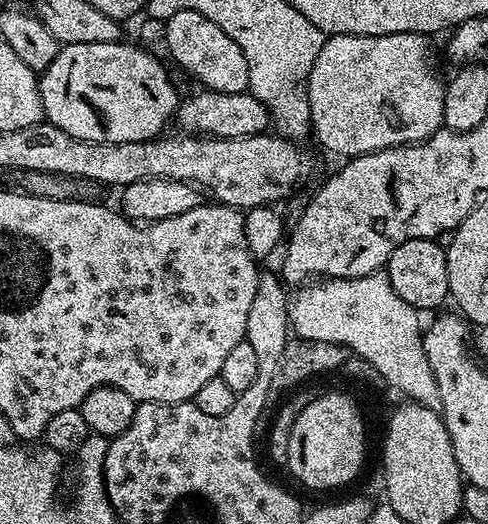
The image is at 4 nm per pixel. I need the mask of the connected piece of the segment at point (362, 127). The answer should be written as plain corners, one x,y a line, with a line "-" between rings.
333,33
325,36
322,51
318,51
318,59
314,59
314,67
310,67
308,80
308,102
312,116
311,136
320,140
324,149
332,153
341,153
341,158
361,157
374,151
393,149
396,145
411,145
432,137
444,124
444,86
445,78
440,78
436,70
436,61
432,58
432,45
423,33
395,33
394,35
350,35
349,33

